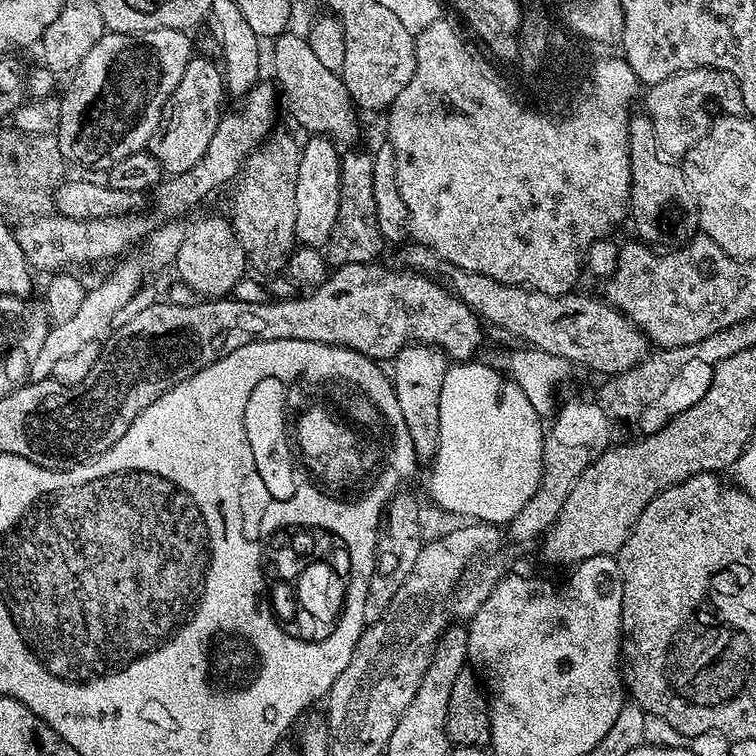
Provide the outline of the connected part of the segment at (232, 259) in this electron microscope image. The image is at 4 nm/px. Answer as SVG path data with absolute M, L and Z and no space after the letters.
M208 216L189 227L184 234L184 241L174 261L174 269L179 283L190 286L190 290L200 298L224 298L235 288L235 284L246 276L249 267L242 242L234 234L231 223L220 216Z

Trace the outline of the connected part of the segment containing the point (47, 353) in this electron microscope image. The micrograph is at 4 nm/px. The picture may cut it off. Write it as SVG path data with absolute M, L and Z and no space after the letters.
M132 256L129 260L121 259L116 269L101 282L97 288L89 287L82 298L82 306L78 306L74 318L70 318L61 324L52 324L46 334L46 342L42 342L42 350L38 350L38 358L34 358L30 373L32 380L46 380L51 377L54 365L58 358L67 358L75 354L86 342L100 342L113 331L111 322L114 316L128 302L133 295L145 287L144 264L138 257Z

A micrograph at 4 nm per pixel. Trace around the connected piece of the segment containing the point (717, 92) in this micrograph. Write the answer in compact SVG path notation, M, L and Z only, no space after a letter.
M695 68L674 74L662 82L651 85L643 97L646 113L654 122L654 134L658 134L658 142L666 155L673 158L682 158L691 150L697 142L708 133L710 119L708 120L708 100L716 100L719 110L725 116L745 115L744 103L742 102L742 90L738 82L729 72L719 72L716 68Z

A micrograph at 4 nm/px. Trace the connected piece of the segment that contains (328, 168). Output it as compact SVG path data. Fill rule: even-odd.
M309 135L303 141L300 149L300 161L298 162L298 187L294 197L294 230L296 239L303 247L323 249L328 243L330 234L334 230L334 222L338 222L338 202L340 201L340 177L341 149L327 136Z

